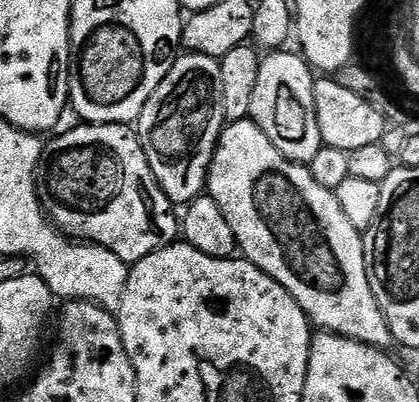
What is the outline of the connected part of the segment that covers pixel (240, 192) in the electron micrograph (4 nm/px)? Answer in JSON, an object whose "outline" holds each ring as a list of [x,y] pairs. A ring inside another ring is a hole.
{"outline":[[[246,118],[228,123],[220,135],[208,170],[206,191],[218,201],[222,213],[226,213],[226,221],[230,221],[230,229],[234,229],[239,254],[285,287],[319,330],[333,331],[335,335],[371,347],[388,349],[393,346],[388,322],[368,280],[363,234],[354,229],[346,213],[342,213],[335,190],[324,188],[315,180],[311,166],[291,163],[262,129],[258,129],[251,118]]]}

